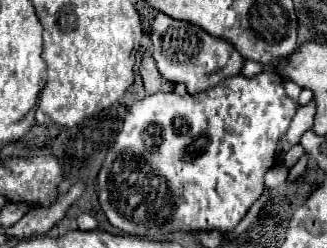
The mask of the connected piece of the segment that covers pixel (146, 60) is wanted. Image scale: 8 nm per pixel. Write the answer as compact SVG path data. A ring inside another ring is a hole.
M143 54L143 62L139 66L139 74L143 78L143 84L145 84L145 92L147 94L157 94L157 92L173 92L175 84L165 80L157 66L155 66L155 60L151 54Z

